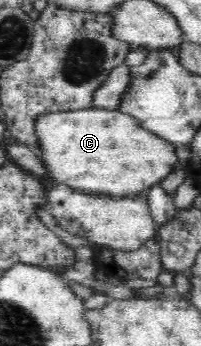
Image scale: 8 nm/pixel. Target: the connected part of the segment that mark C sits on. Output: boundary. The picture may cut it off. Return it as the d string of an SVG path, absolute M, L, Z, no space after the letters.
M88 109L58 112L38 118L35 135L39 136L41 156L49 168L50 178L58 184L65 184L87 193L107 194L115 198L142 195L158 185L179 167L175 150L177 145L155 137L153 132L143 129L139 120L119 110Z

